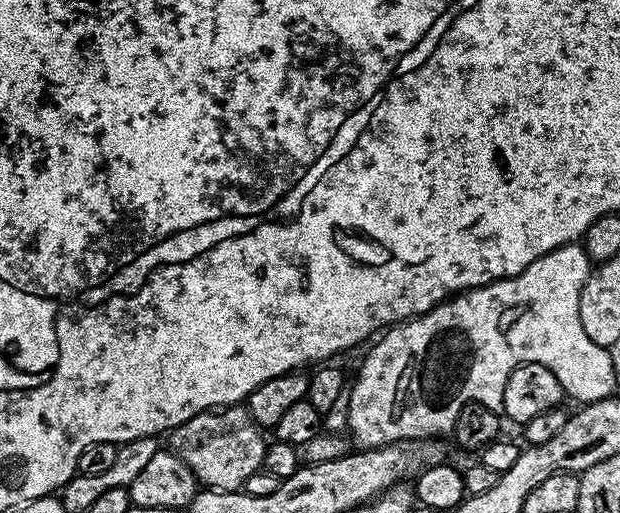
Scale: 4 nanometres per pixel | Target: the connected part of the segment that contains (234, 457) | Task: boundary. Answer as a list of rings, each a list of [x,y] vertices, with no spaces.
[[[227,406],[222,410],[208,410],[181,422],[169,433],[170,451],[189,466],[196,481],[204,489],[238,492],[253,473],[260,471],[268,441],[263,440],[264,429],[256,424],[243,406]]]

